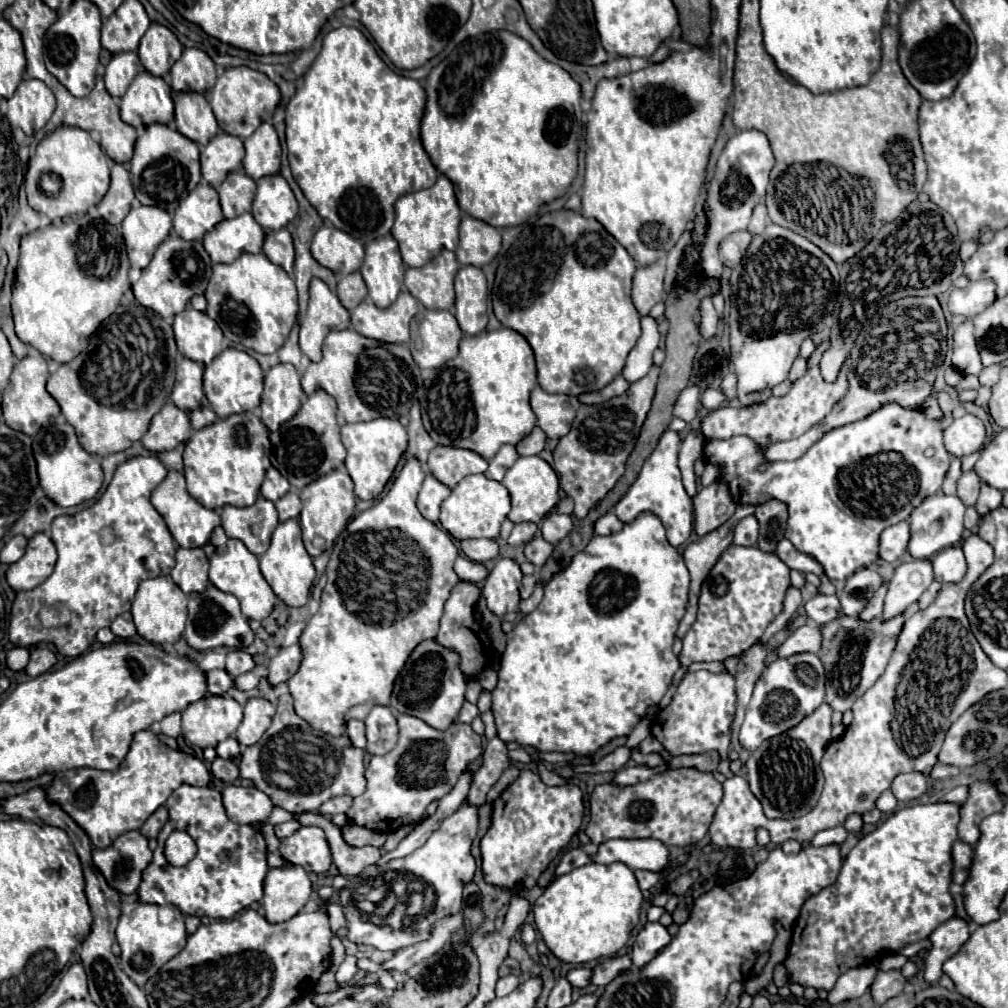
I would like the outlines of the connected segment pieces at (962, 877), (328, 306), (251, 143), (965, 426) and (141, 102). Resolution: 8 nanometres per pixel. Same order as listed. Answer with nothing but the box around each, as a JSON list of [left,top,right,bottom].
[[951,840,973,884],[299,278,349,362],[243,122,281,180],[943,414,985,458],[119,72,174,128]]

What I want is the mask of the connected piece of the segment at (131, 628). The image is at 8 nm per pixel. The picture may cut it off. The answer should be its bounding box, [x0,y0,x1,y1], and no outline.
[111,612,137,638]

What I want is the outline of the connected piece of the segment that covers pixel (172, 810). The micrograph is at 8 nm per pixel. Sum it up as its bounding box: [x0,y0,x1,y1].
[137,784,269,920]

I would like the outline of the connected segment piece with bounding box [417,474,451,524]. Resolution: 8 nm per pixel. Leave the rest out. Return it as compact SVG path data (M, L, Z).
M431 474L425 476L423 480L423 488L419 492L419 498L417 498L417 508L419 512L437 524L439 520L439 506L441 502L451 494L451 488L447 488L445 484L441 484L439 480L435 480Z

